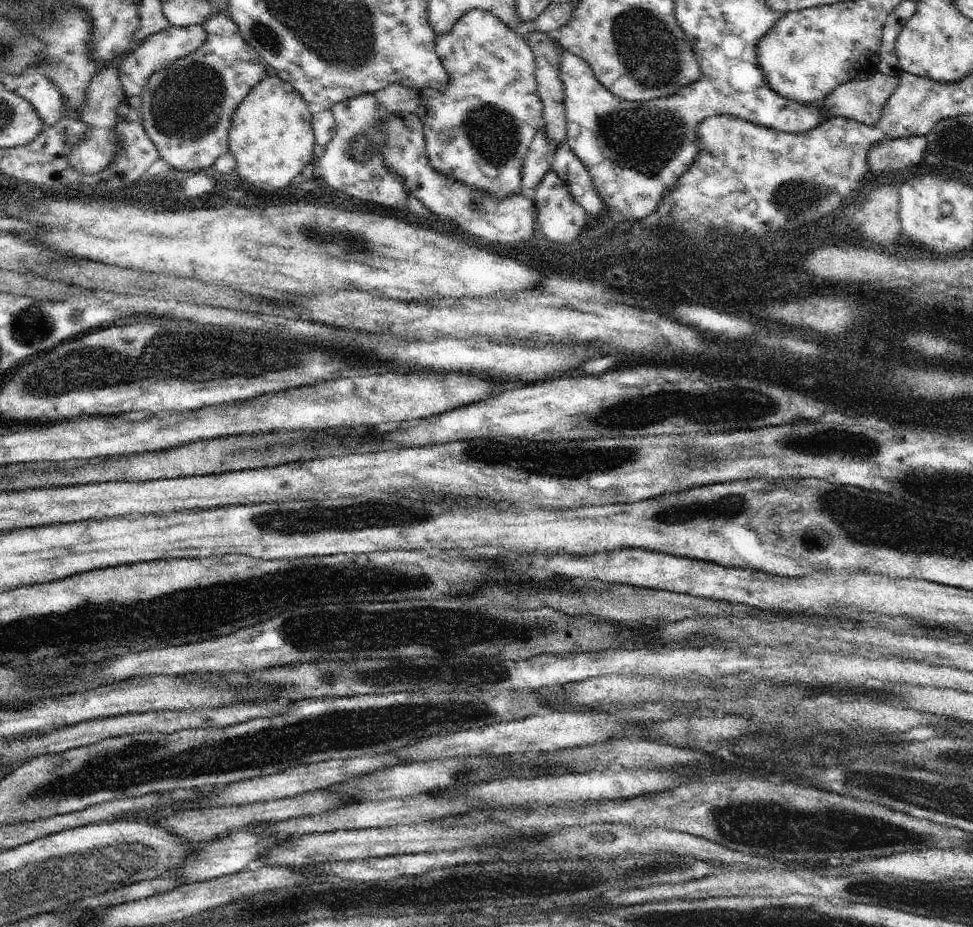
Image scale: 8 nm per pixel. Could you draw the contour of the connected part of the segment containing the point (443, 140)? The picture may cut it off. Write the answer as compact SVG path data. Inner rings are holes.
M471 10L465 15L462 15L447 35L439 36L435 40L436 52L449 76L447 87L441 91L434 90L433 88L425 88L420 92L421 101L416 112L423 122L427 157L433 169L441 175L445 175L448 179L453 179L469 187L475 187L486 193L491 193L493 197L497 197L498 199L518 195L522 191L523 164L529 151L529 146L532 144L534 135L538 130L545 126L545 120L543 119L544 105L538 92L538 83L535 77L535 56L529 44L524 40L525 38L522 35L510 30L501 20L498 20L498 18L489 12Z

